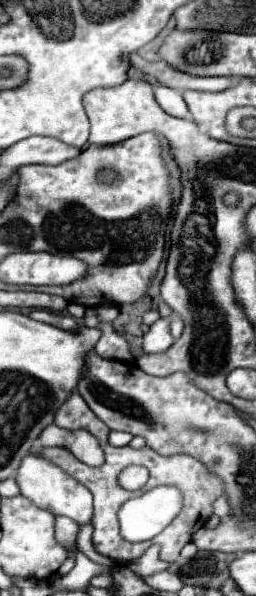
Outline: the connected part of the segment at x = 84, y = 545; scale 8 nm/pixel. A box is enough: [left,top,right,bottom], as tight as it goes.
[76,525,112,565]

